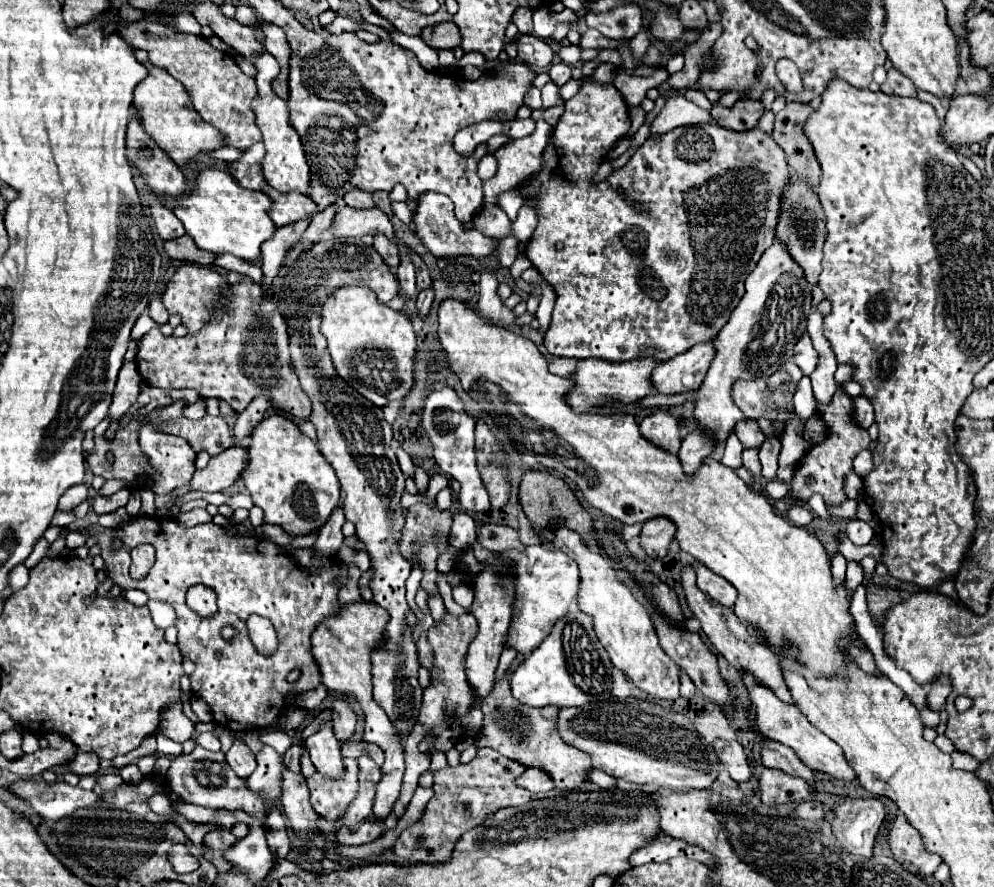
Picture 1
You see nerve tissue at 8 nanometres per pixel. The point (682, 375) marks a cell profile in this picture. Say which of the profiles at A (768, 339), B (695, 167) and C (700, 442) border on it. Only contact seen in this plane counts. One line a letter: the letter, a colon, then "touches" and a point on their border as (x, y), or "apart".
A: touches (709, 366)
B: touches (686, 350)
C: apart

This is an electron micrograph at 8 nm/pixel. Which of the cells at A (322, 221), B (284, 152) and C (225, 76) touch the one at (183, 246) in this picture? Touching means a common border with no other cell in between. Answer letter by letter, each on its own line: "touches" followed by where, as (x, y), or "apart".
A: apart
B: apart
C: apart

